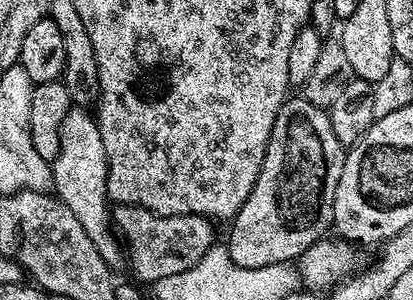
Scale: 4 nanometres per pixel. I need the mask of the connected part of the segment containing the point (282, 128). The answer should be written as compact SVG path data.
M292 96L281 106L270 132L266 156L258 180L242 208L231 219L232 231L226 245L230 260L242 268L266 268L274 264L295 263L314 243L329 233L334 212L334 192L342 176L346 147L334 136L325 107L310 104L302 96Z

